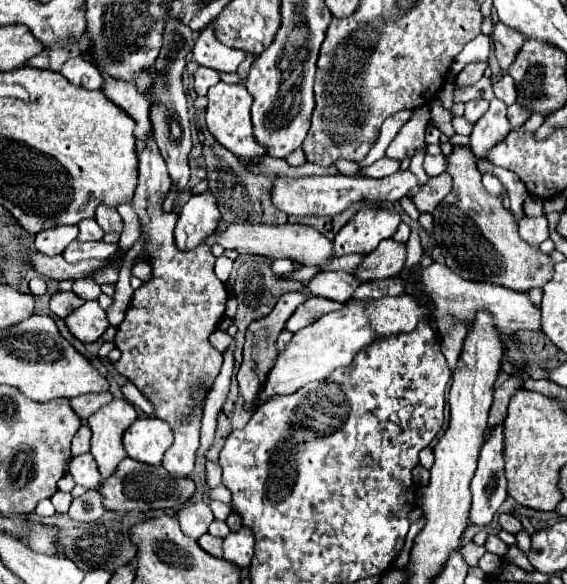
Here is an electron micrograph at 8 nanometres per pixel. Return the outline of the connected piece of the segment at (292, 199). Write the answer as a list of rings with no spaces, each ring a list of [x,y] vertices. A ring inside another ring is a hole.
[[[401,169],[383,179],[361,179],[361,177],[349,177],[343,173],[327,175],[327,177],[299,177],[299,179],[275,177],[275,187],[271,195],[273,195],[275,207],[279,207],[281,211],[289,215],[337,215],[345,211],[353,201],[359,201],[359,199],[399,201],[403,195],[407,195],[415,187],[419,187],[419,179],[409,169]]]

